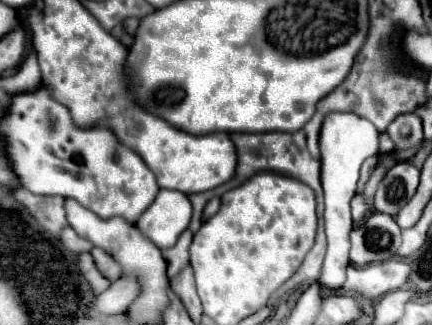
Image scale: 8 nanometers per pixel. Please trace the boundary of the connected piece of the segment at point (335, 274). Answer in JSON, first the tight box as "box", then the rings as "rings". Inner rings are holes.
{"box":[319,113,379,289],"rings":[[[327,113],[319,133],[319,151],[321,151],[321,185],[325,199],[325,233],[327,233],[327,255],[321,267],[319,283],[329,289],[341,289],[345,283],[345,269],[349,265],[349,231],[351,227],[351,199],[357,193],[359,169],[367,157],[379,155],[377,147],[379,131],[363,117],[353,113]]]}

